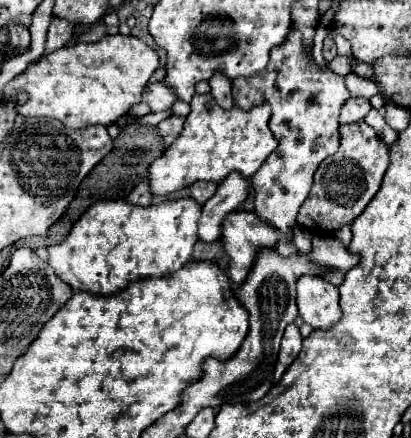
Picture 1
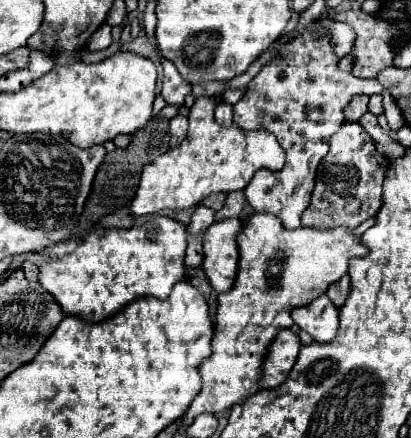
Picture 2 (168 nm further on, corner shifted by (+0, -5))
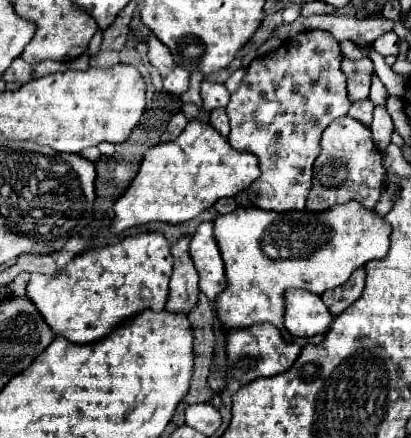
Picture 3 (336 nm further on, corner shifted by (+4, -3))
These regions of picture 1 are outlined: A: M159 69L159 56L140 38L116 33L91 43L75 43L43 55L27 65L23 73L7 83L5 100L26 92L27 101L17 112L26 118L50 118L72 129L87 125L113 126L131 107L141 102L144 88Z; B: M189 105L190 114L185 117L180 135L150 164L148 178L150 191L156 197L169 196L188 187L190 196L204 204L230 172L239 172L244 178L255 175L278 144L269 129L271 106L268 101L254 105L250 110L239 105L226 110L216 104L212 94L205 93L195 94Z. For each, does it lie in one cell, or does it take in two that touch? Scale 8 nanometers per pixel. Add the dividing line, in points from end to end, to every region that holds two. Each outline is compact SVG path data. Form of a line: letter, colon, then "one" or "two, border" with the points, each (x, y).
A: one
B: two, border (216, 184), (211, 180), (195, 180), (188, 187)

